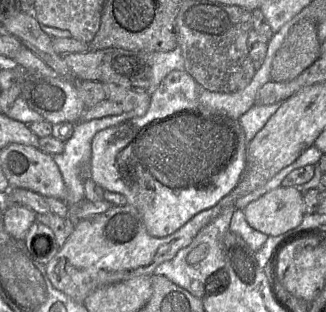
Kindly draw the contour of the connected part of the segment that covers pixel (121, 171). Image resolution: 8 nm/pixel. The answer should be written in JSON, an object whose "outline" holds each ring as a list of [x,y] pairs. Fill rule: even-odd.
{"outline":[[[174,70],[170,72],[159,84],[150,98],[149,107],[143,116],[135,117],[118,125],[103,129],[96,133],[92,140],[92,154],[90,161],[90,177],[104,190],[119,193],[125,196],[127,204],[135,207],[140,213],[147,233],[152,237],[166,237],[193,218],[196,214],[215,206],[223,197],[229,194],[238,184],[246,168],[247,140],[245,132],[238,119],[233,119],[224,113],[205,107],[199,100],[199,91],[203,87],[185,70]],[[183,114],[181,117],[171,119],[151,126],[162,119]]]}

